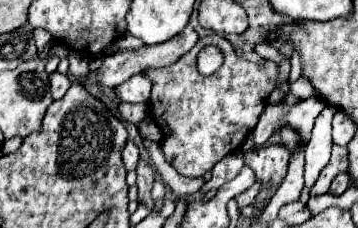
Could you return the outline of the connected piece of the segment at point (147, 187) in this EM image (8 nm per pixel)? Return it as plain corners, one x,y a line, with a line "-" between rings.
141,159
137,165
137,187
139,187
139,203
145,205
149,211
153,211
155,201
151,199
151,187
153,187
153,169

